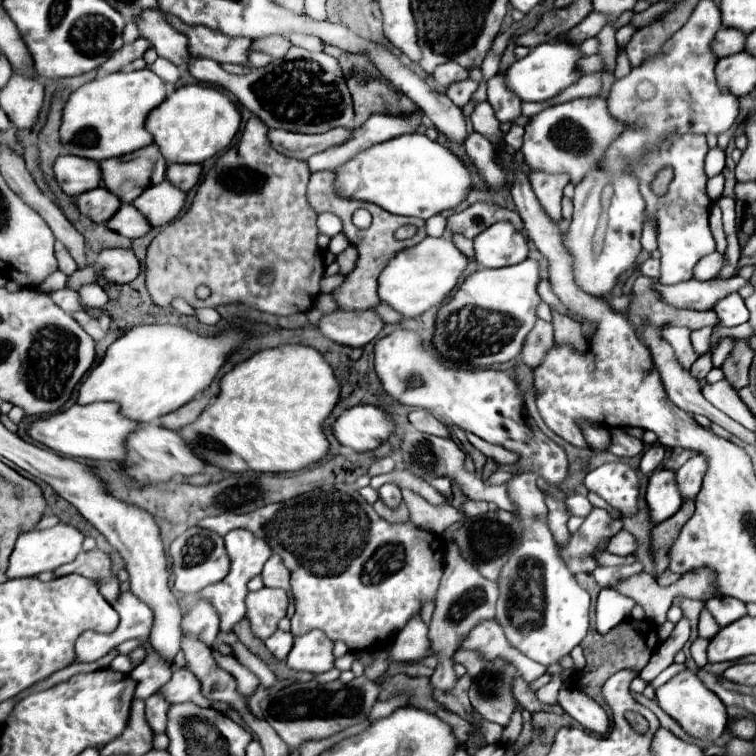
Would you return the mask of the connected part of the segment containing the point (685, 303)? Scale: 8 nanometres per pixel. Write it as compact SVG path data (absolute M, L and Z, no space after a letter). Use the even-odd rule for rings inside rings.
M740 275L722 279L710 279L710 281L684 281L682 285L656 285L658 293L664 301L670 301L670 305L678 305L680 309L712 309L720 299L724 299L730 293L738 293L744 285L748 285L746 279Z

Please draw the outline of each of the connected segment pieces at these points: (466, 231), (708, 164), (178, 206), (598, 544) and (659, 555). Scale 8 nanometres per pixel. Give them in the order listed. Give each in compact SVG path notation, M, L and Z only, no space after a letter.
M474 203L468 209L454 213L446 221L446 231L460 233L468 239L474 239L476 235L480 235L484 229L488 229L496 221L510 221L518 231L522 231L522 219L518 217L516 211L490 205L490 203Z
M720 147L716 149L710 149L708 155L706 155L706 161L704 161L704 173L706 177L714 177L722 171L724 167L724 151Z
M162 181L160 185L154 185L146 189L136 201L136 209L146 215L146 219L154 227L162 227L178 217L186 203L186 193L172 185L170 181Z
M594 507L592 513L584 519L582 527L572 535L566 551L560 551L560 557L570 573L592 573L598 567L598 561L592 559L604 551L606 541L620 529L622 521L614 521L608 511Z
M686 499L682 503L682 507L678 509L678 513L674 513L670 519L658 523L652 529L652 553L654 553L654 563L656 563L658 573L668 569L670 549L672 549L680 529L684 527L684 523L692 517L692 513L694 513L694 499Z

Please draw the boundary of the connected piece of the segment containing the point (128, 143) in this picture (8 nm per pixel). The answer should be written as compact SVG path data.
M150 69L118 71L76 89L62 115L60 139L72 155L126 155L150 145L154 139L146 131L144 121L168 95L166 83Z

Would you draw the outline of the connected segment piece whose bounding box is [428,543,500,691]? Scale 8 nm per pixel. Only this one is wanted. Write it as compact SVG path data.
M450 543L447 546L444 557L444 575L438 587L438 595L436 595L436 609L430 621L430 633L428 639L434 645L436 657L438 657L438 667L434 671L434 675L430 677L430 683L434 689L440 691L452 691L458 675L454 671L454 653L460 649L464 637L470 633L470 629L474 629L480 621L486 619L494 619L496 615L496 601L500 597L498 585L492 581L486 581L476 569L474 565L466 563L462 551L456 543Z

